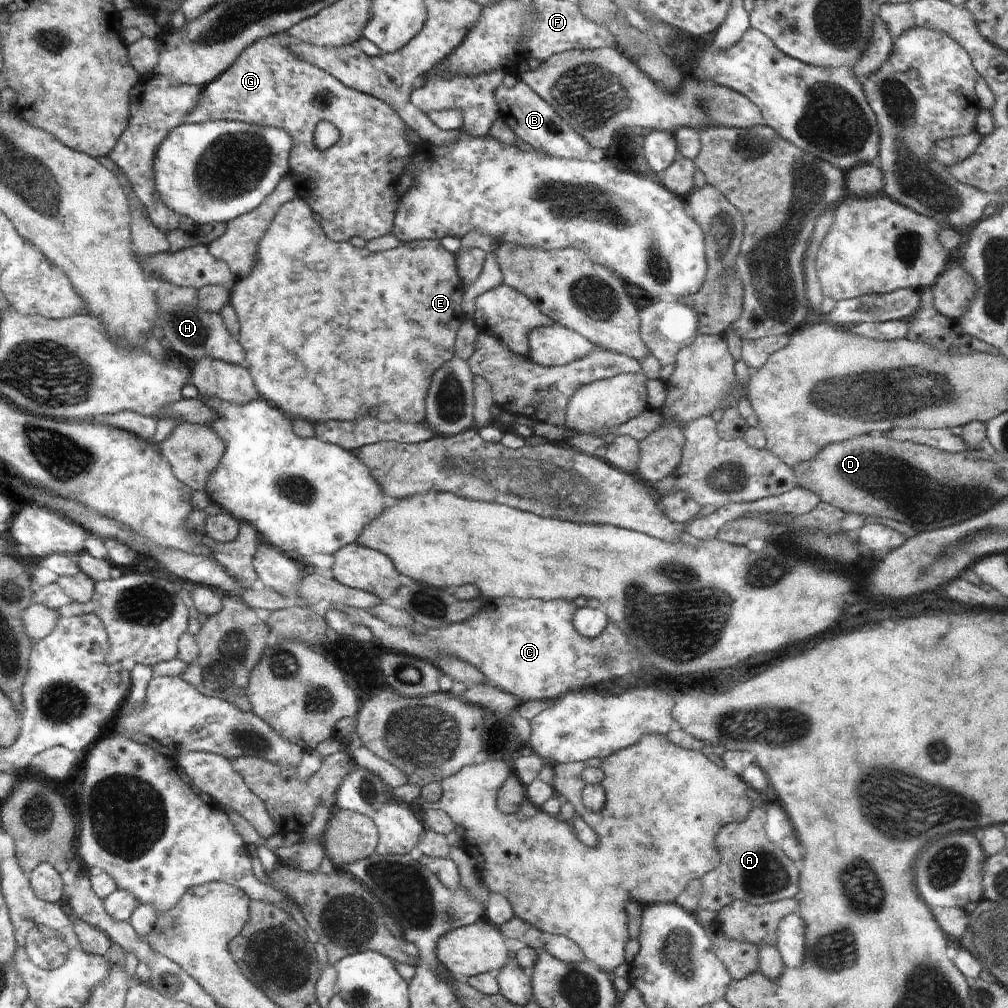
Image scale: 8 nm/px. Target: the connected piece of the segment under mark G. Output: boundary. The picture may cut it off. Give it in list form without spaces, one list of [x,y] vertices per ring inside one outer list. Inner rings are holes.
[[[276,34],[247,46],[226,73],[215,81],[201,85],[199,101],[196,101],[195,109],[183,118],[183,123],[224,119],[274,127],[291,135],[294,146],[290,154],[290,174],[298,188],[297,196],[304,199],[316,214],[320,214],[321,225],[329,239],[346,242],[352,236],[360,236],[366,241],[374,241],[393,232],[399,200],[402,198],[396,195],[396,187],[417,145],[409,143],[405,122],[388,103],[347,87],[328,71],[297,57]],[[322,120],[332,122],[340,131],[339,140],[323,151],[314,145],[313,133],[316,124]]]

